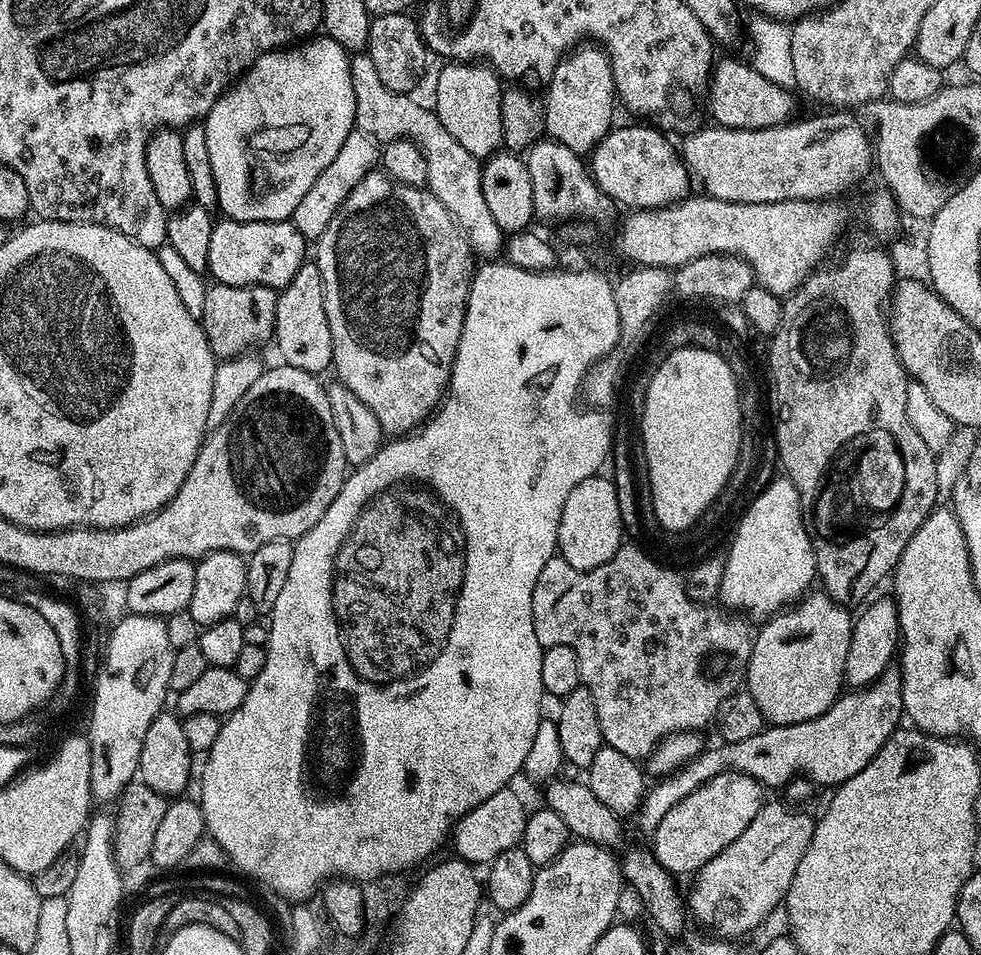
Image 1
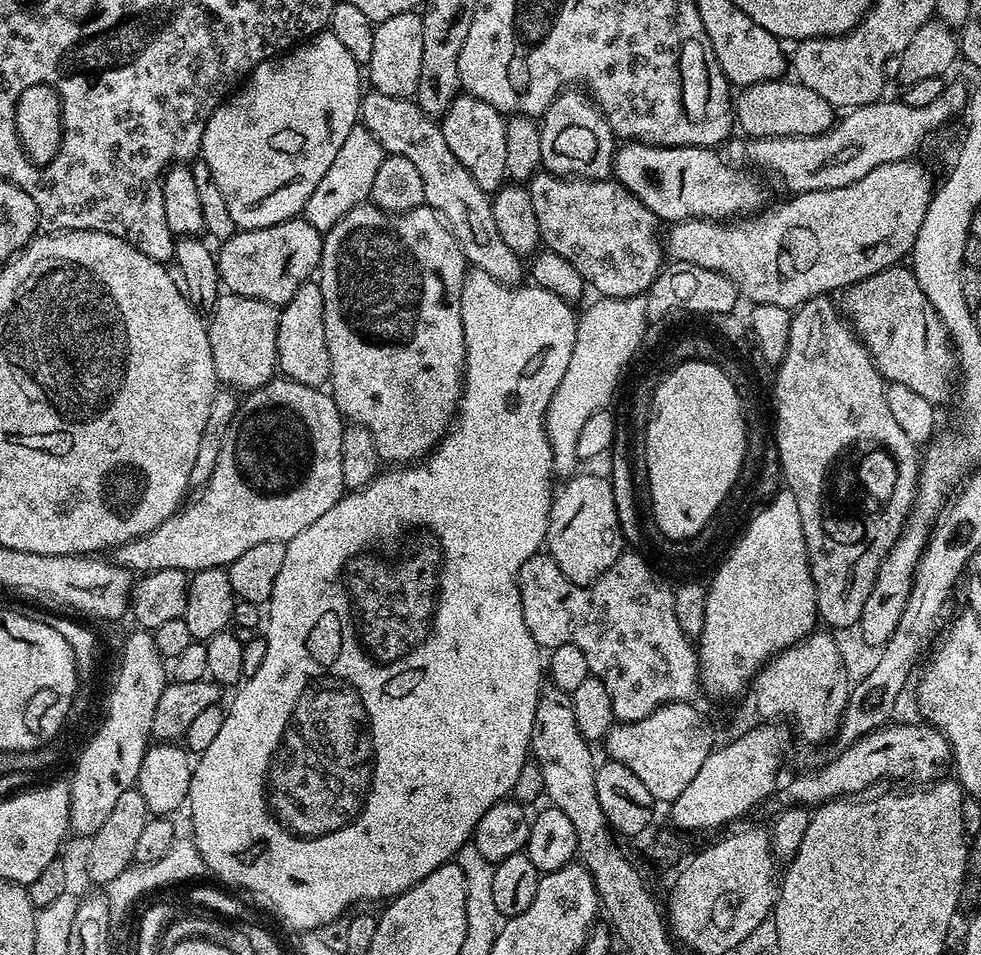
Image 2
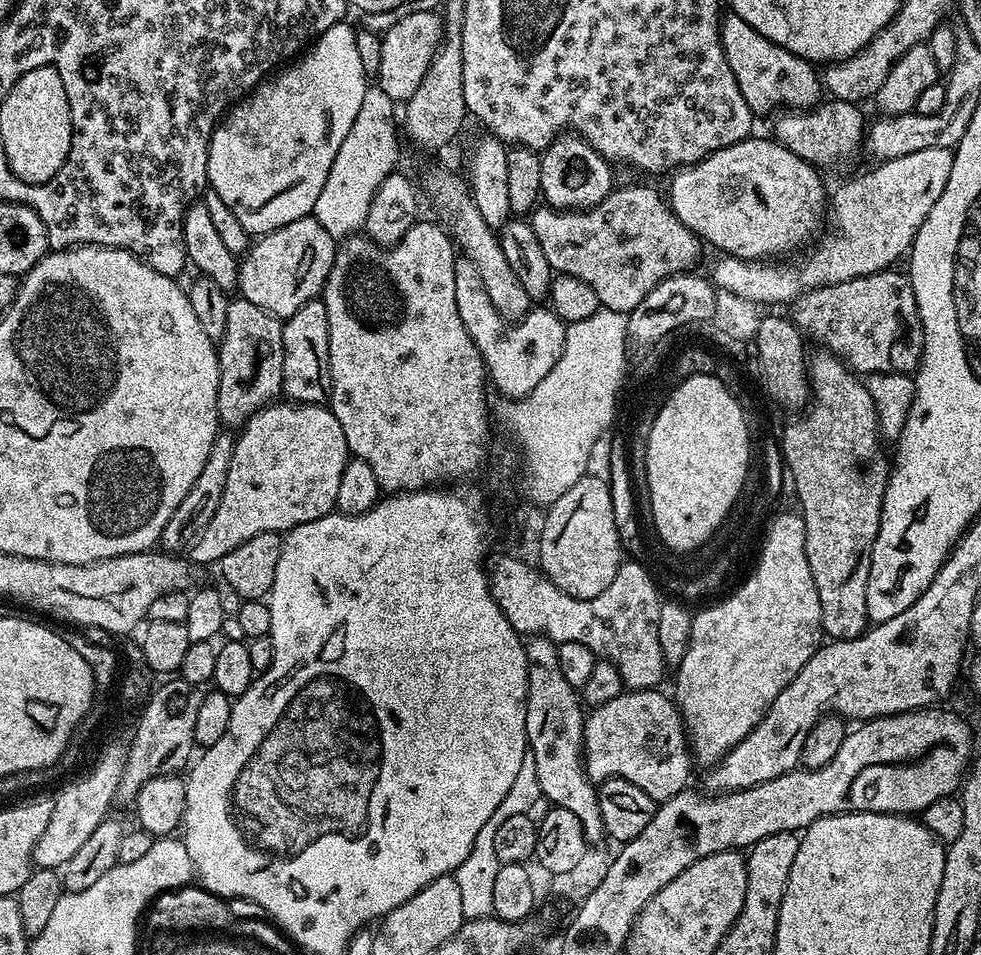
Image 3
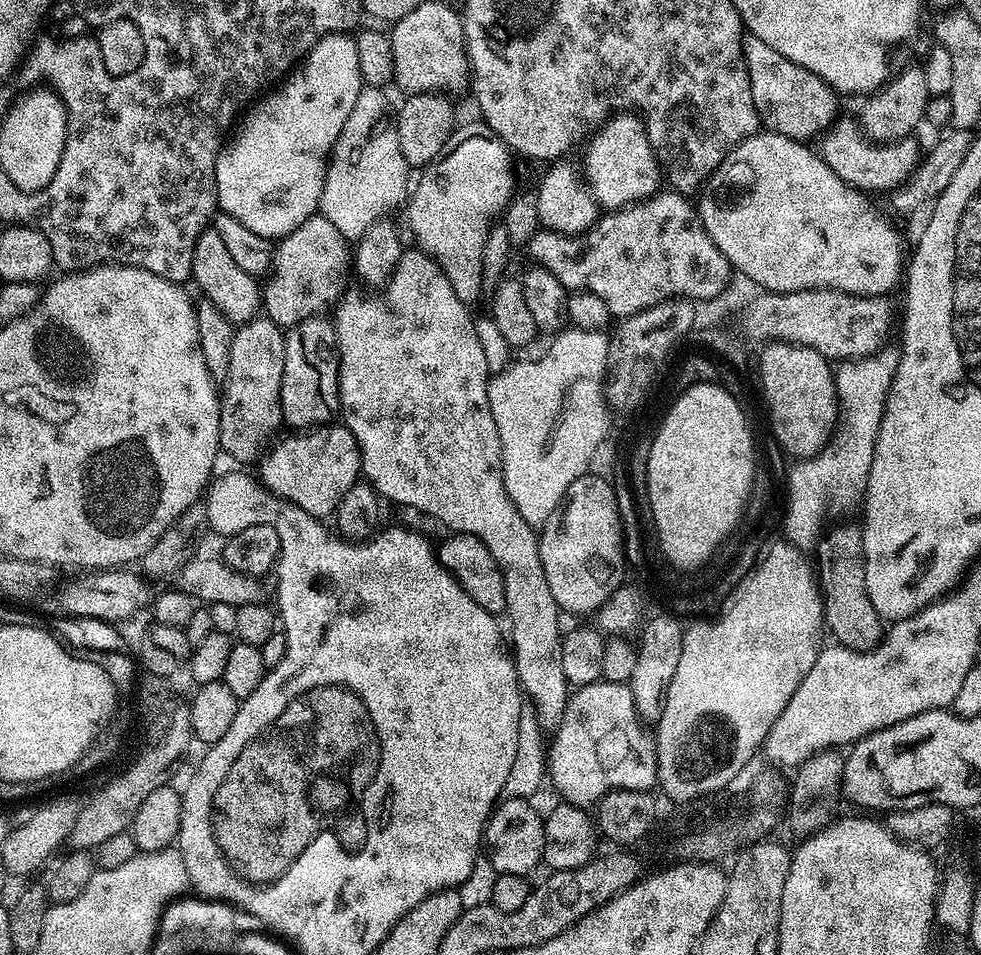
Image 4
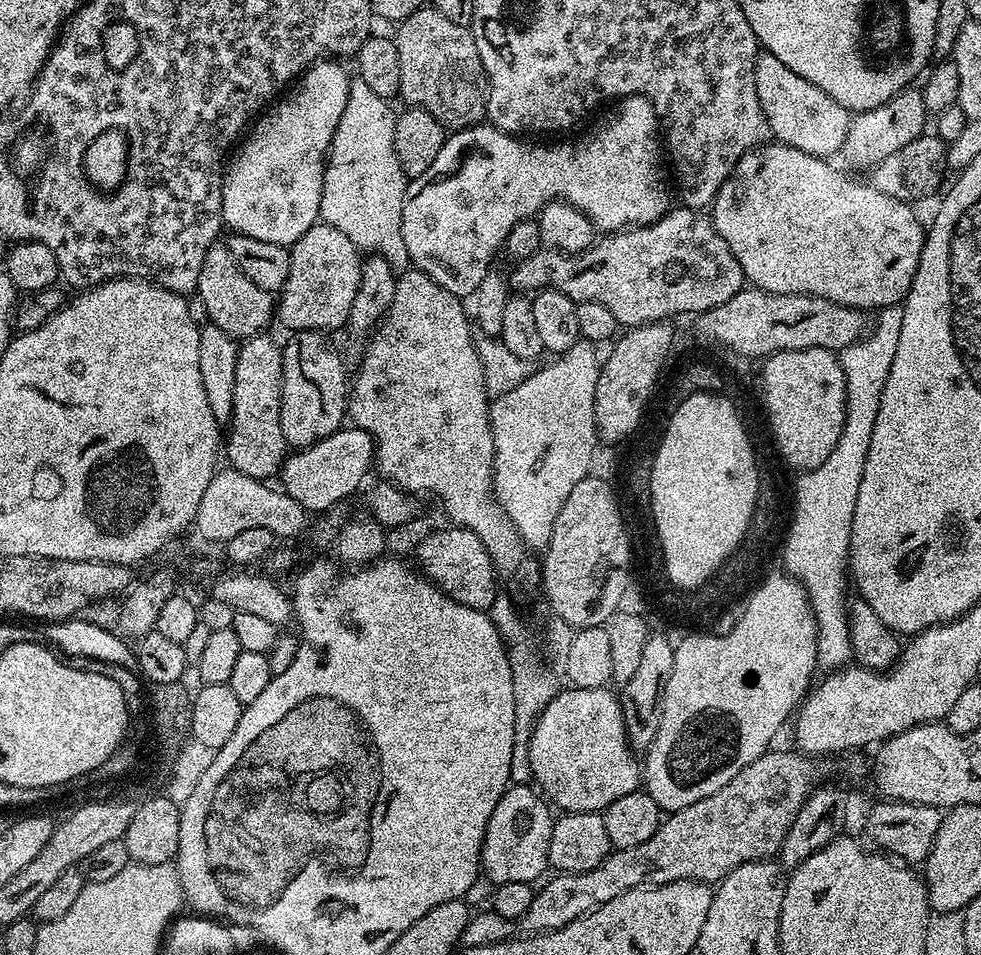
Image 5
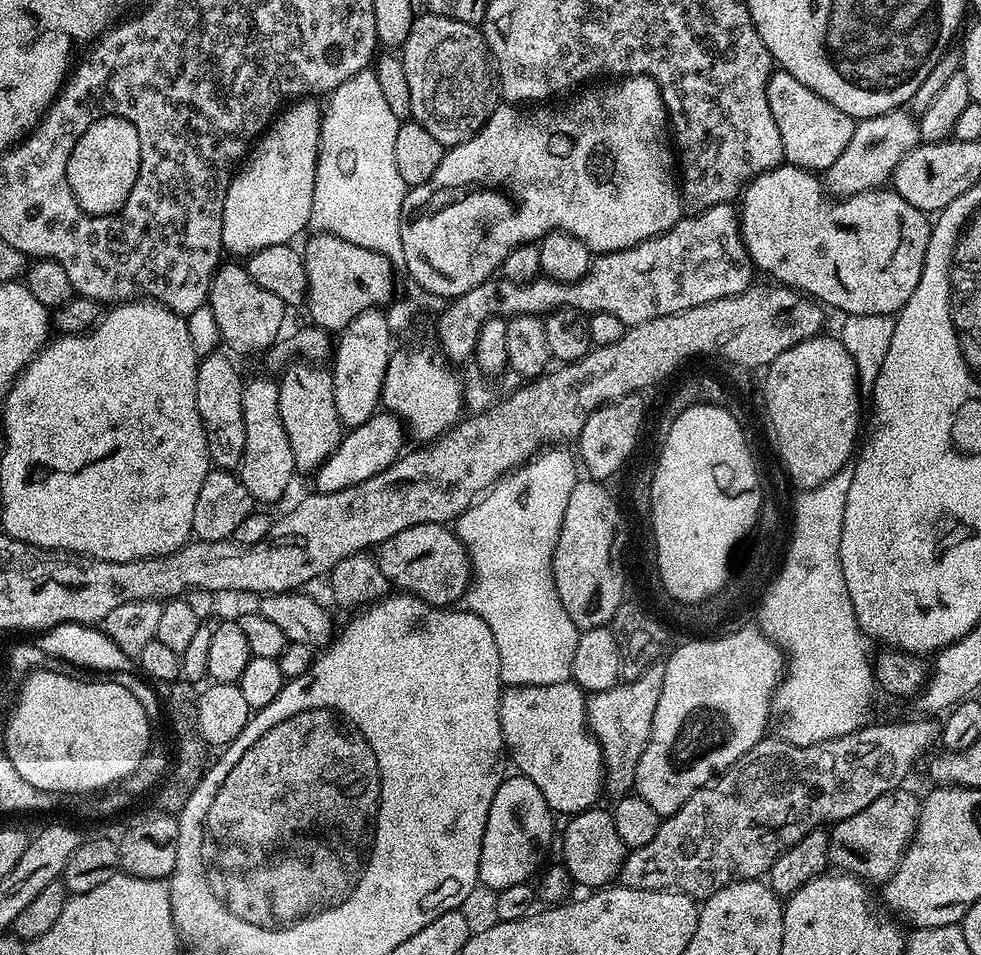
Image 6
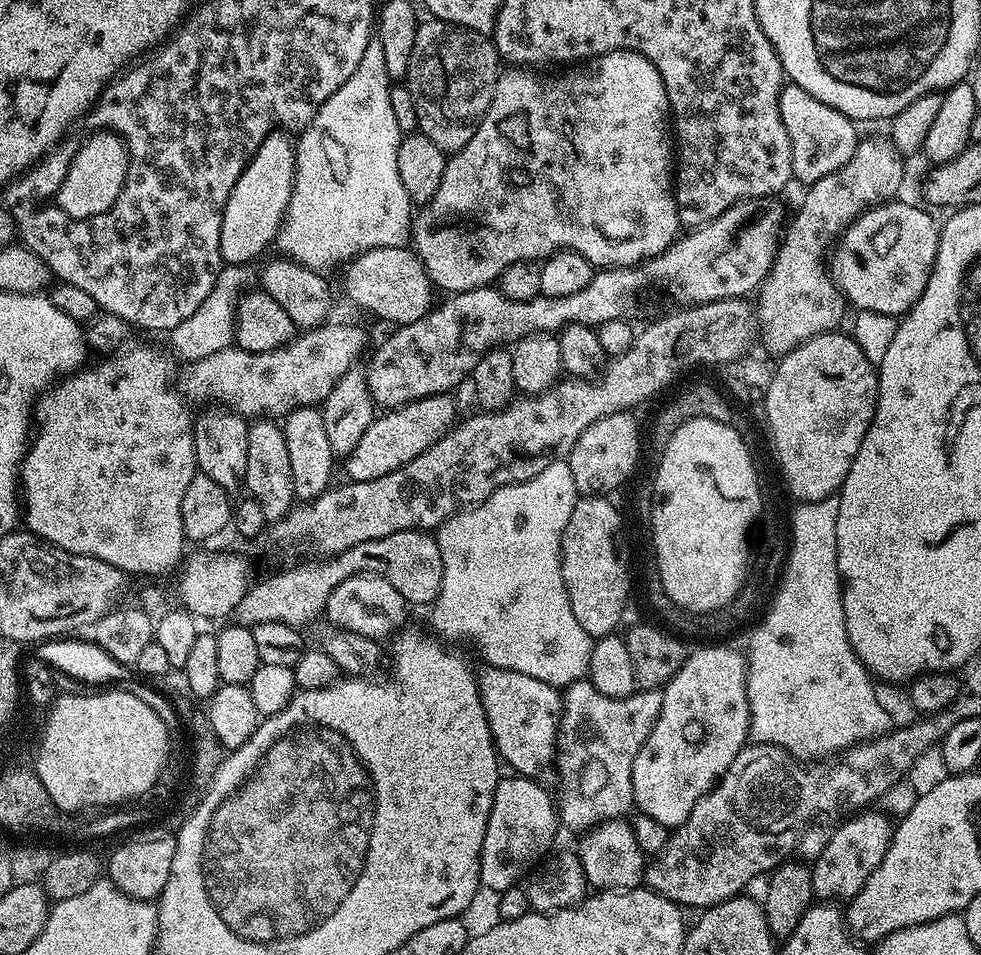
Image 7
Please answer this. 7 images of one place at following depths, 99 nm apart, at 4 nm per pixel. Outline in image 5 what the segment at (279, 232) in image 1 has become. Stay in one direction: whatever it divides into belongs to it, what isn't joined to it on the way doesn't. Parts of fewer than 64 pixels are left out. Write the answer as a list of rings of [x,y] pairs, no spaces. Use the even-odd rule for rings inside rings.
[[[317,222],[298,238],[298,242],[291,245],[290,278],[286,278],[286,286],[278,293],[278,320],[292,332],[314,332],[329,330],[328,328],[345,327],[348,324],[350,306],[354,306],[354,294],[360,285],[361,253],[356,244],[342,234],[334,226]]]

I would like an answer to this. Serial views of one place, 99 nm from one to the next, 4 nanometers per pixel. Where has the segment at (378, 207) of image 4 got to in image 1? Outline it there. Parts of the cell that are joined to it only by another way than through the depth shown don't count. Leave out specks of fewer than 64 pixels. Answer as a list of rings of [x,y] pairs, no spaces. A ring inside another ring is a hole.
[[[353,130],[346,138],[346,142],[342,142],[342,150],[338,150],[334,162],[330,162],[330,166],[326,166],[326,170],[322,170],[322,174],[318,174],[314,186],[310,186],[310,190],[306,190],[302,202],[298,202],[298,210],[294,210],[291,218],[292,225],[304,235],[305,241],[319,240],[326,230],[330,218],[334,218],[334,214],[342,206],[346,194],[350,194],[350,190],[354,190],[354,186],[358,186],[358,182],[362,182],[362,178],[366,178],[366,174],[373,171],[377,164],[377,141],[367,136],[365,132]]]

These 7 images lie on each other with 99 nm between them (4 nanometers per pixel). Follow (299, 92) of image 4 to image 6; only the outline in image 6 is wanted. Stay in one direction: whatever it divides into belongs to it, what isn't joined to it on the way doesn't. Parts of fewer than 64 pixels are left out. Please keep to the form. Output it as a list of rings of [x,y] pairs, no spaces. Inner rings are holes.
[[[300,98],[289,103],[264,129],[228,183],[222,210],[225,253],[247,258],[258,250],[266,250],[266,246],[292,244],[295,236],[309,227],[322,115],[321,105],[314,101]]]

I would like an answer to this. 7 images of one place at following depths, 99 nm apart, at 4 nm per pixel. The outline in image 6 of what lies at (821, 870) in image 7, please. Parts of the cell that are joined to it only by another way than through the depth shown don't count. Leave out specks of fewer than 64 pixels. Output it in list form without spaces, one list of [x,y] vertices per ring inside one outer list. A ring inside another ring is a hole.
[[[904,786],[895,788],[882,794],[882,798],[874,798],[866,810],[858,810],[858,814],[850,818],[835,821],[828,841],[828,858],[833,869],[865,882],[883,882],[896,873],[896,867],[916,835],[922,803],[919,795],[916,797],[906,789]]]

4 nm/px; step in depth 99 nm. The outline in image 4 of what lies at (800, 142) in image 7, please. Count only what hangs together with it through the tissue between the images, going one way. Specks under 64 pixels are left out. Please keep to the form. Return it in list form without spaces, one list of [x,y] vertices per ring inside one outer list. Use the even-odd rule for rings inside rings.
[[[748,34],[744,37],[744,62],[746,74],[750,76],[750,95],[754,98],[754,110],[758,110],[758,118],[761,125],[769,132],[777,132],[791,140],[801,142],[811,141],[819,137],[825,129],[838,118],[836,112],[837,93],[818,74],[810,74],[806,66],[798,66],[798,62],[790,62],[790,58],[782,58],[778,50],[766,46],[762,38]]]

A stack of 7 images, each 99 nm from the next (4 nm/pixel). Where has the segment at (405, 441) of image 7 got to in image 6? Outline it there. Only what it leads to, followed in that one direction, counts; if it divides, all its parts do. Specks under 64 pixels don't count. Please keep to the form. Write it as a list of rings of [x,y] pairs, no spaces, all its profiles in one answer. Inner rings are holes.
[[[387,410],[377,411],[375,416],[370,417],[362,426],[353,428],[343,433],[341,442],[322,462],[322,466],[314,473],[318,492],[337,492],[346,490],[346,486],[358,486],[358,482],[366,482],[366,478],[374,478],[374,474],[382,474],[391,464],[400,459],[405,451],[406,428],[399,416],[393,416]]]

